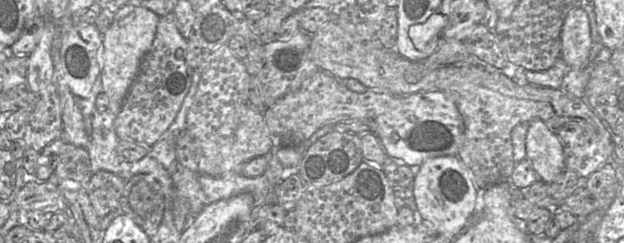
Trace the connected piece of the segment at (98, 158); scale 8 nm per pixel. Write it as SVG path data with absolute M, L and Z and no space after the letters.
M99 75L89 96L77 98L77 104L86 124L88 134L86 150L89 154L92 173L105 170L118 175L121 161L117 154L117 145L120 141L115 130L117 115L98 110L96 99L102 89L102 79Z

